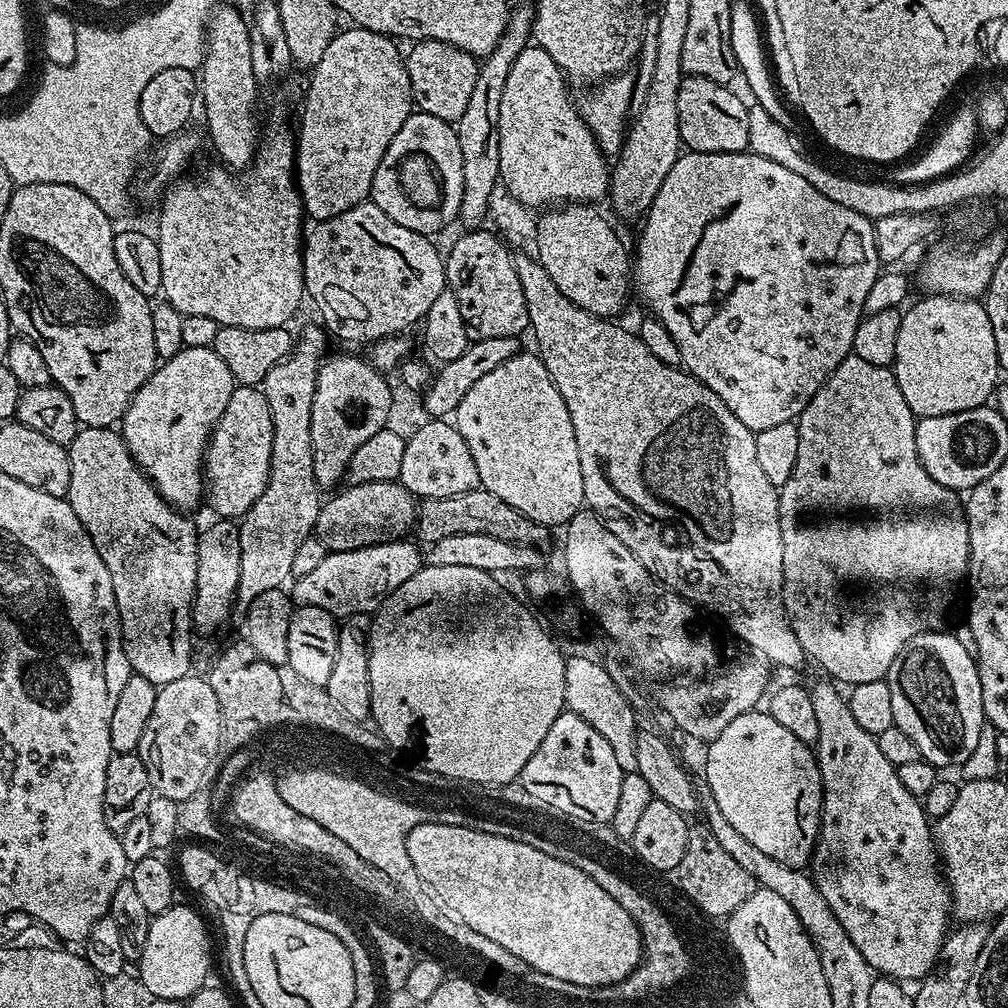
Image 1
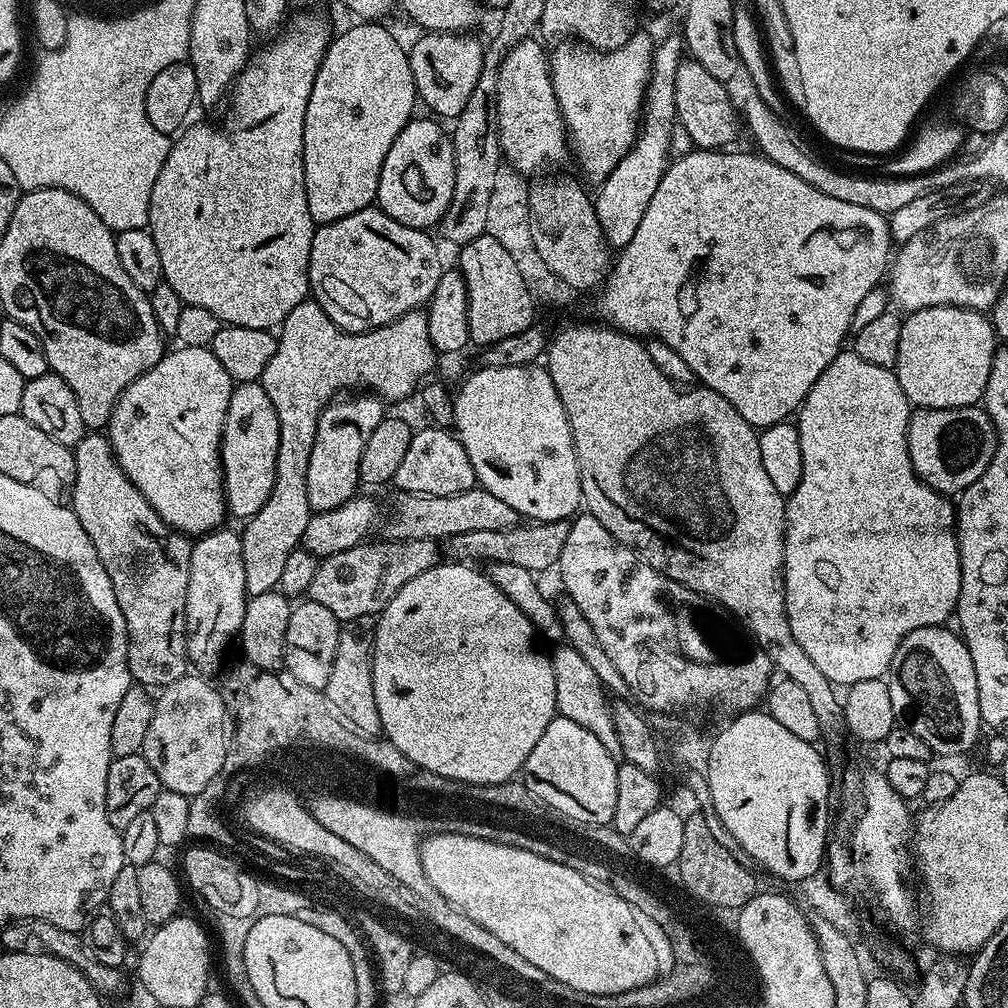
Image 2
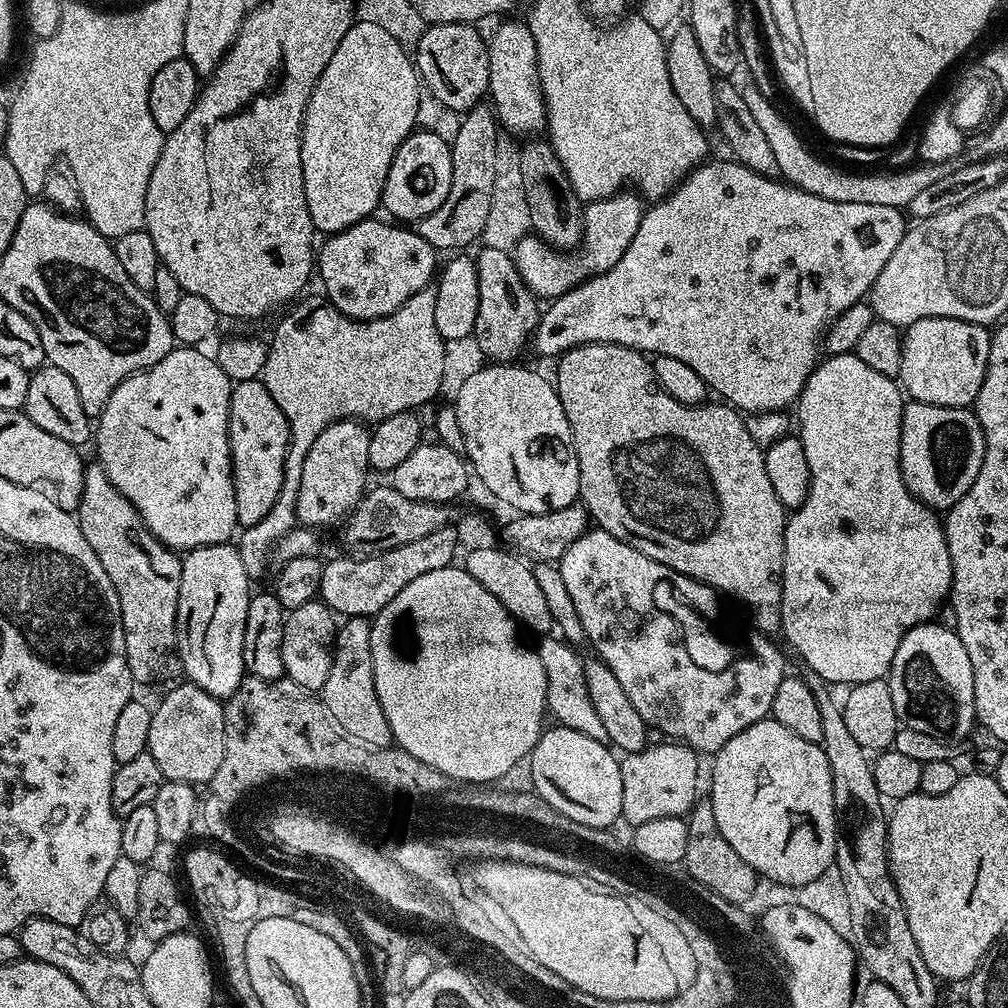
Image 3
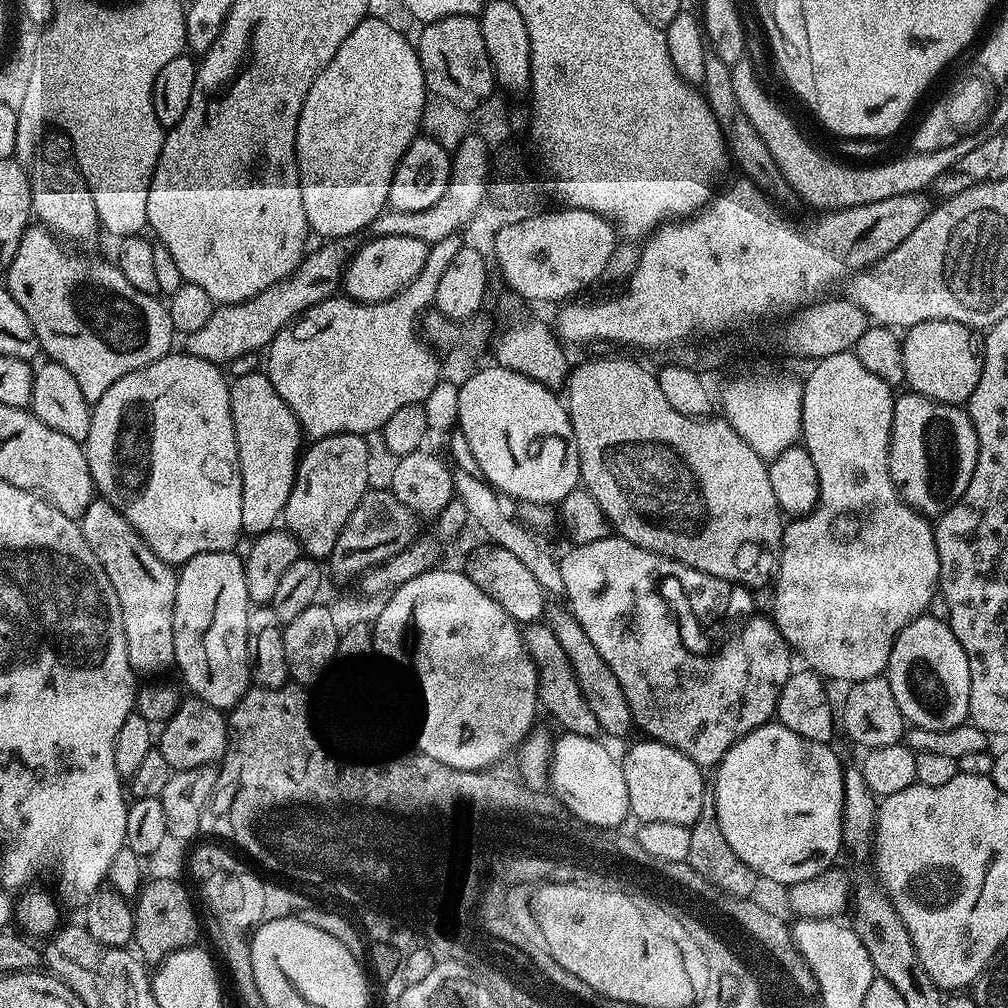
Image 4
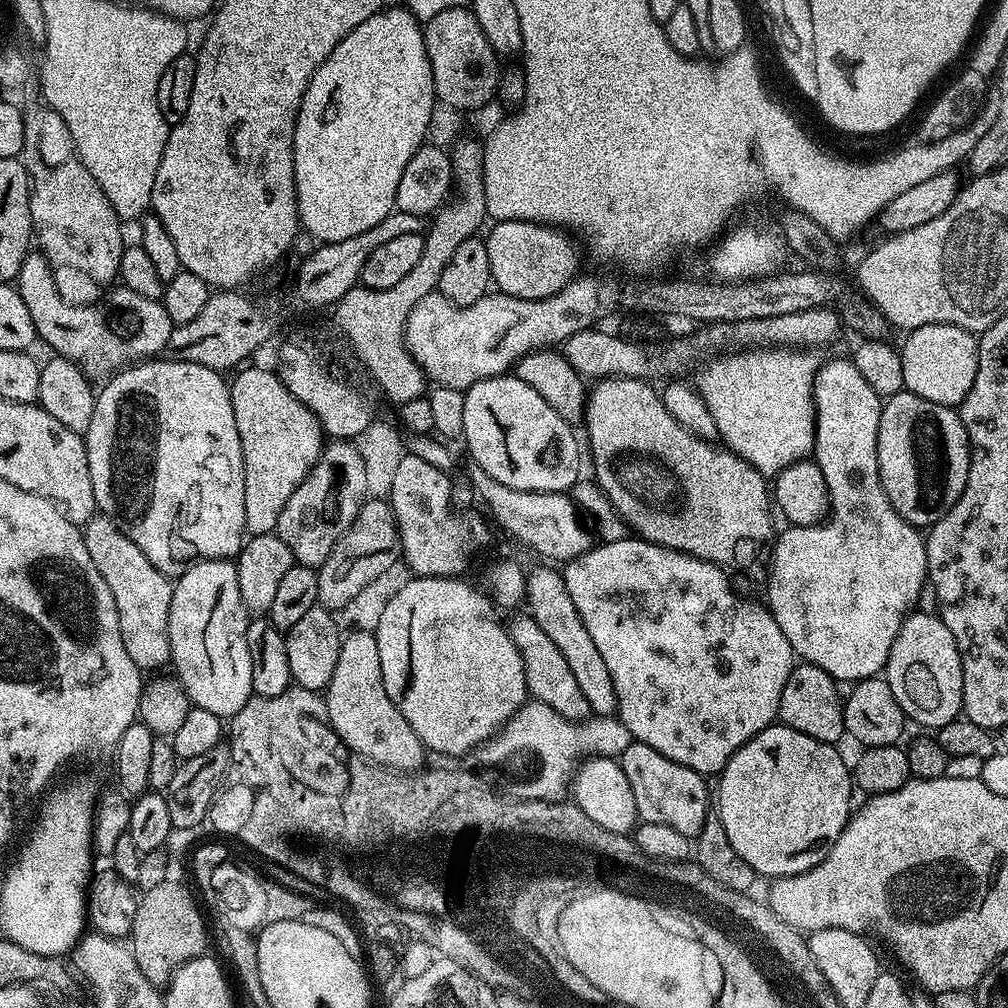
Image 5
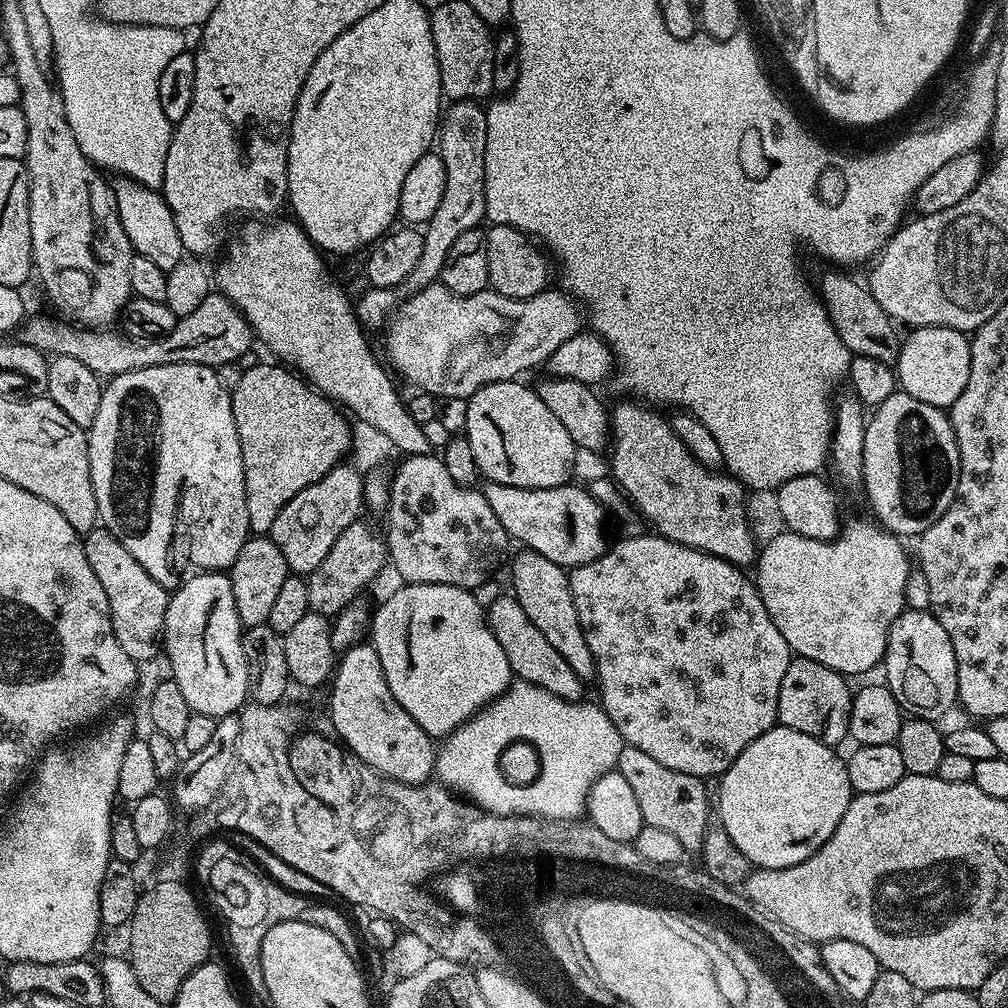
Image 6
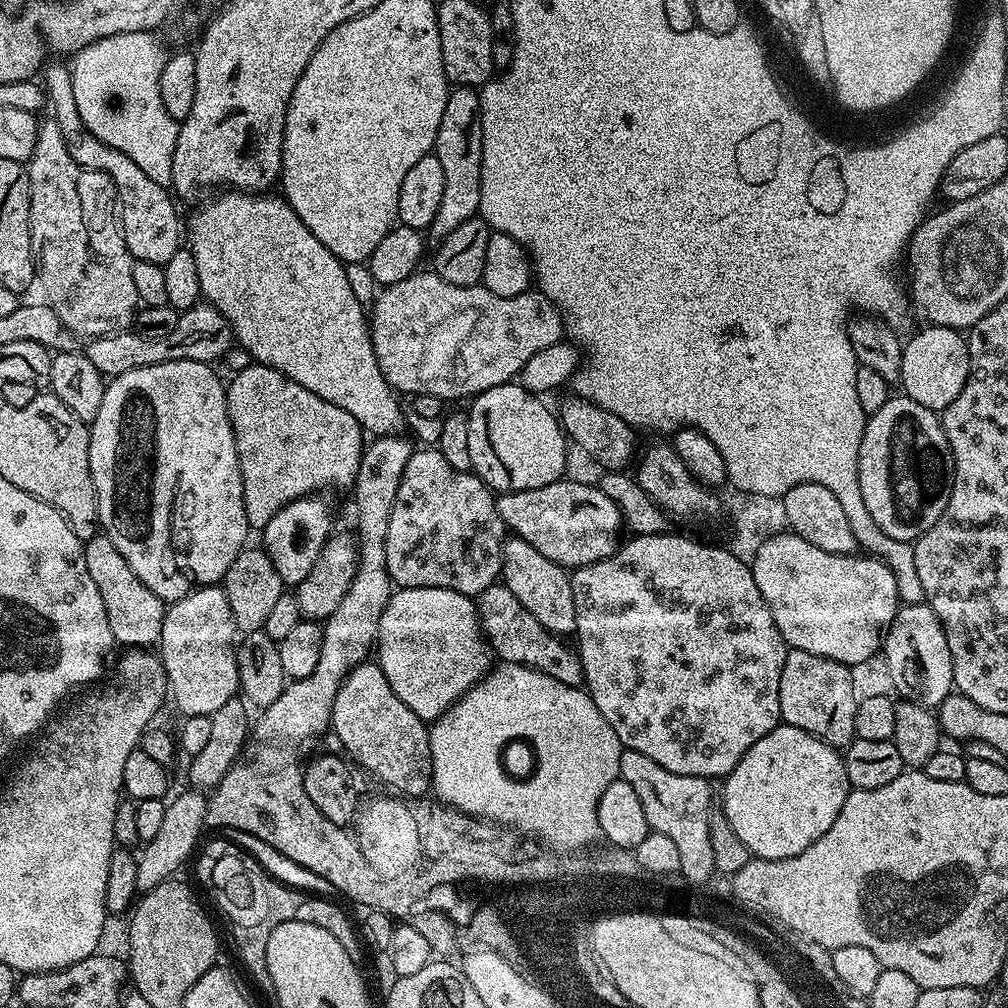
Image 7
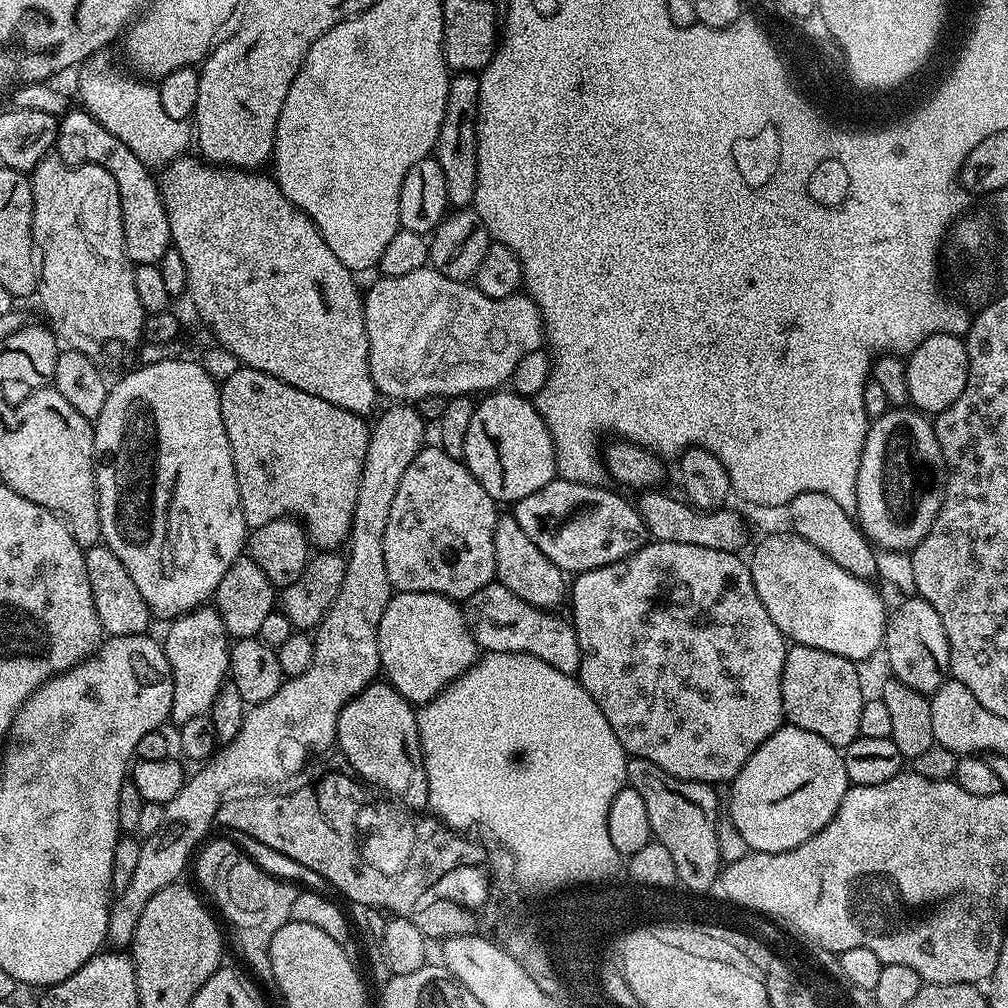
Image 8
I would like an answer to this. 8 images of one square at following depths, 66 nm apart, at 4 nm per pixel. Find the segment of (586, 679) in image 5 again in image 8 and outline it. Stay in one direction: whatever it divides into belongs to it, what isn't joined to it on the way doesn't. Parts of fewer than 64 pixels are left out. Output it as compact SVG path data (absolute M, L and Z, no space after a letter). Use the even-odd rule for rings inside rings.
M497 515L494 526L494 562L496 563L496 580L506 586L522 602L530 602L530 606L543 608L545 610L559 609L559 604L566 600L566 576L560 571L559 566L550 562L542 550L534 542L530 542L530 537L526 535L522 526L518 526L515 515Z

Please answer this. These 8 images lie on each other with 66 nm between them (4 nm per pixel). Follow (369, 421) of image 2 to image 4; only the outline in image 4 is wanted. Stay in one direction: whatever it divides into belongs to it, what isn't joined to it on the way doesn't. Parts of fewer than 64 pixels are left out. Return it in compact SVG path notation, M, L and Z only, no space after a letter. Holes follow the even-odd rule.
M347 432L311 441L303 449L296 465L296 481L282 513L282 524L296 537L305 557L321 562L331 557L342 526L350 522L350 514L354 514L358 502L370 490L368 442L365 437Z

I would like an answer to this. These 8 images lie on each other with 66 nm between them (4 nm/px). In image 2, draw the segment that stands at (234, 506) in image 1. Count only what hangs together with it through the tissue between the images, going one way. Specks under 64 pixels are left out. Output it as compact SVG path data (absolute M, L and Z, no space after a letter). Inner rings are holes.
M240 382L233 387L230 394L230 406L224 419L224 429L220 439L220 467L224 469L224 498L226 508L240 519L247 522L270 498L270 490L274 490L274 470L278 462L278 414L274 414L274 406L270 398L266 398L266 390L262 390L259 382Z

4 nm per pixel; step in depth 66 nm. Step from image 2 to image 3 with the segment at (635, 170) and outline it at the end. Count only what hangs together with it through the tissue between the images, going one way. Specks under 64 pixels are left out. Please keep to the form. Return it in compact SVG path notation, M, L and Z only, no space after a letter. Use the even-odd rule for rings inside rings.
M621 190L615 196L583 205L583 236L575 250L561 250L535 234L527 234L517 241L514 249L516 269L522 282L538 298L555 298L593 276L600 276L626 254L626 246L634 242L645 211L645 201L635 191Z

